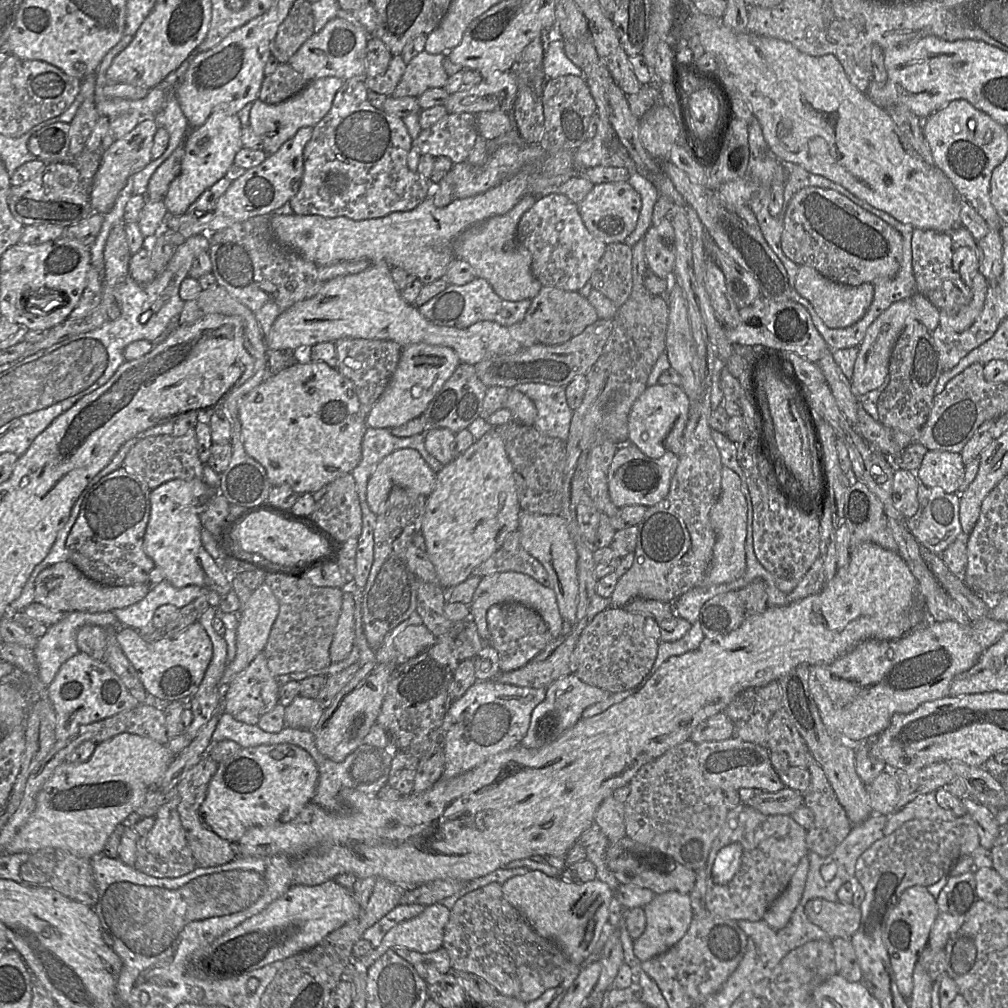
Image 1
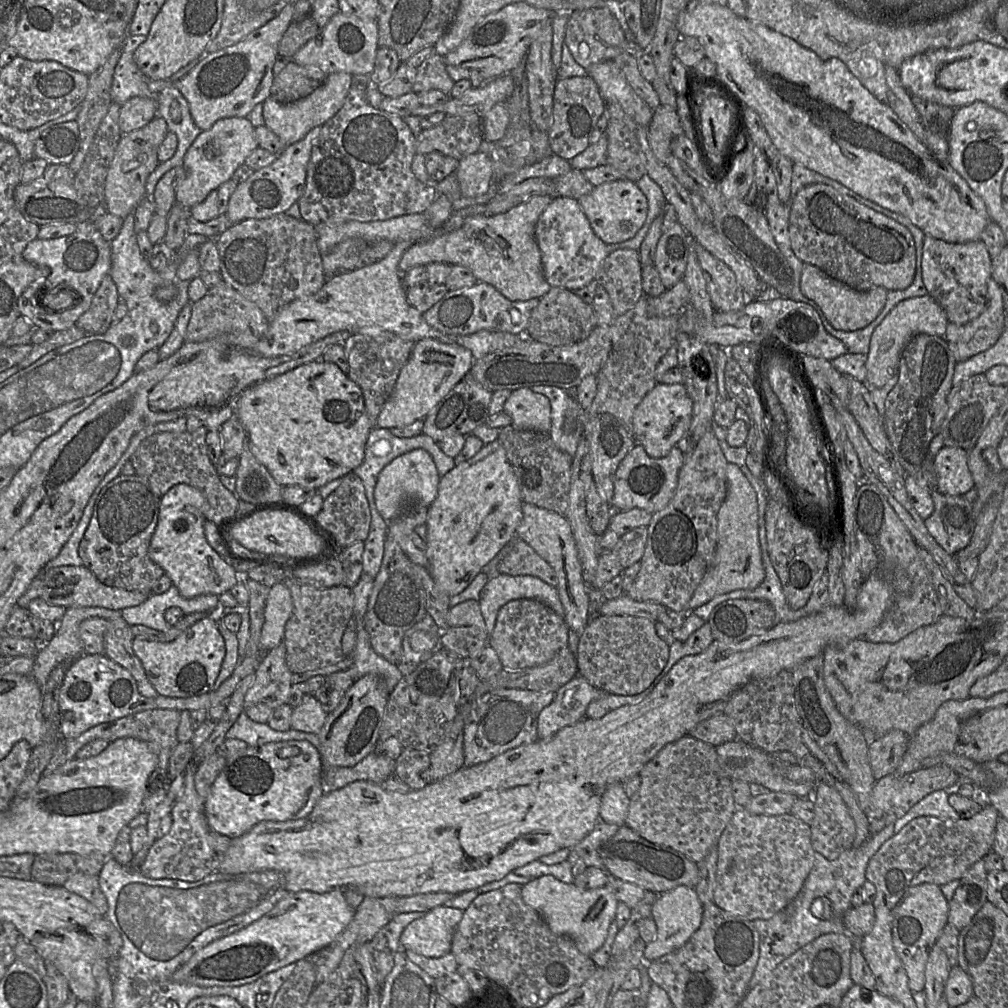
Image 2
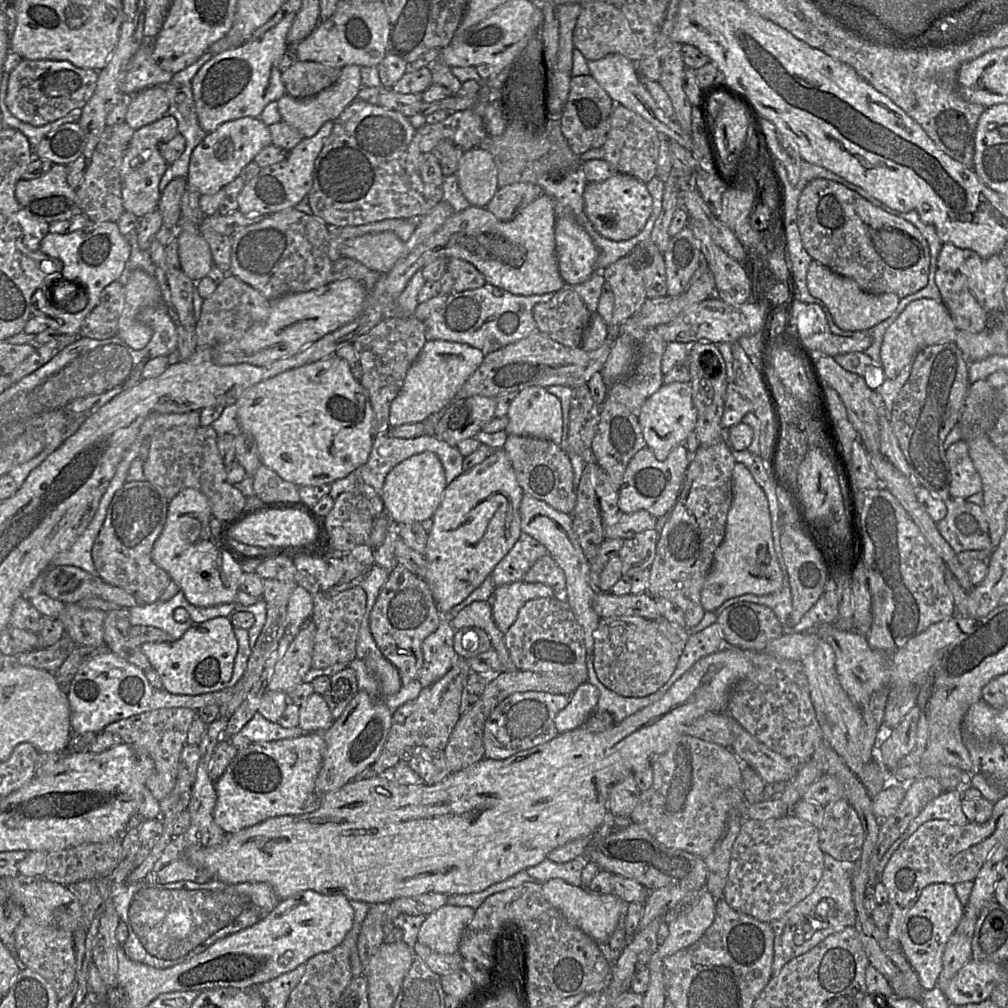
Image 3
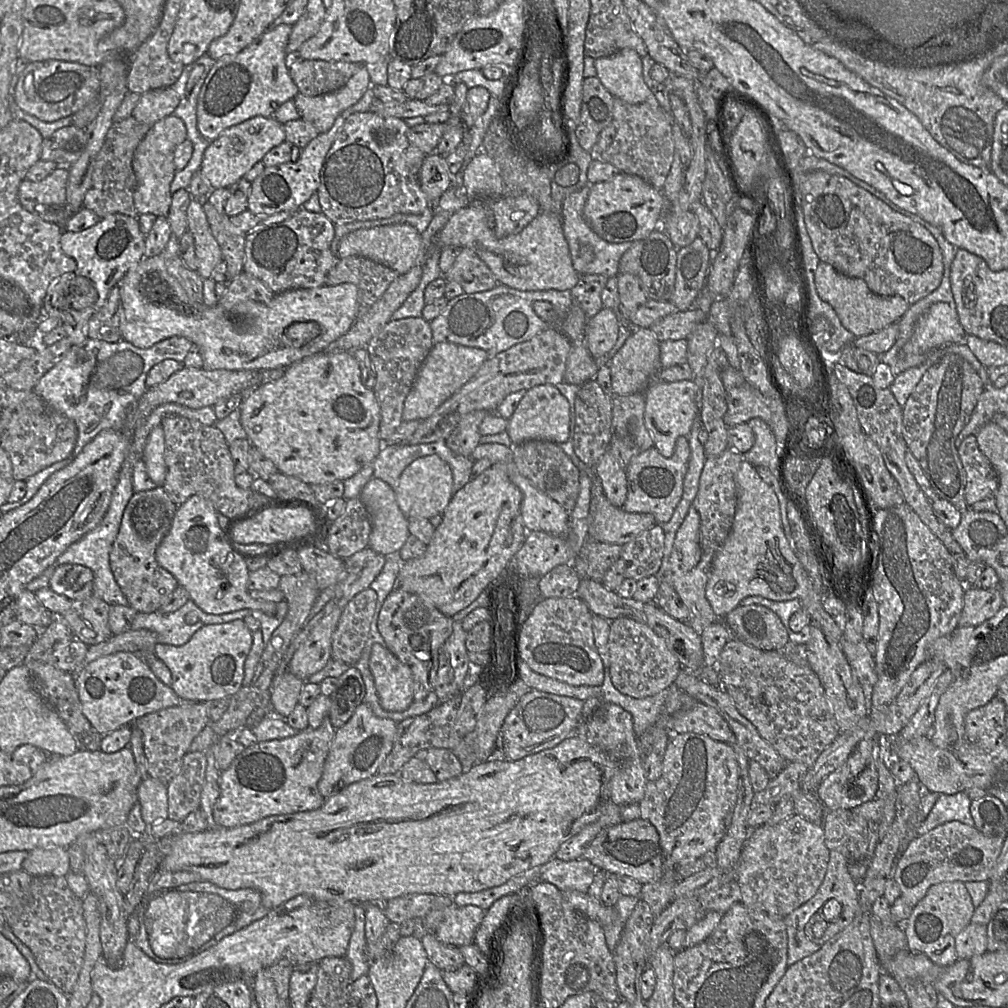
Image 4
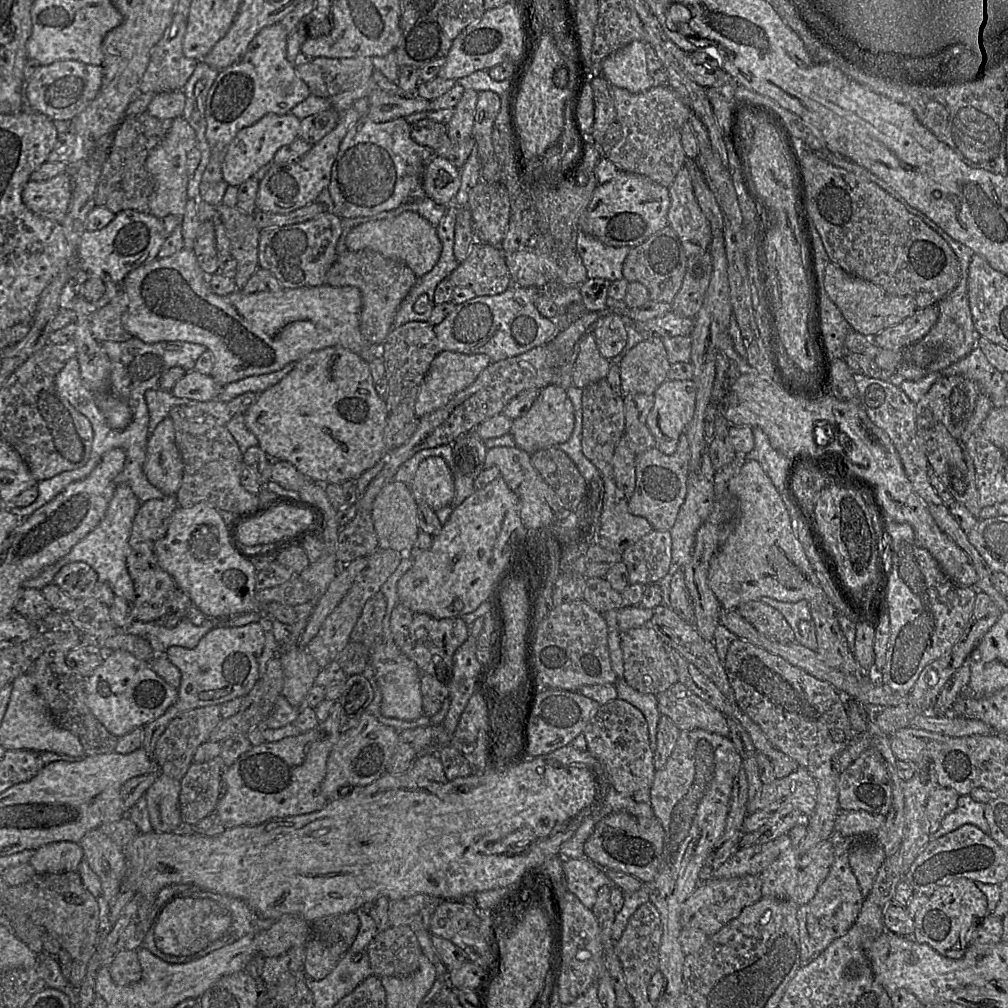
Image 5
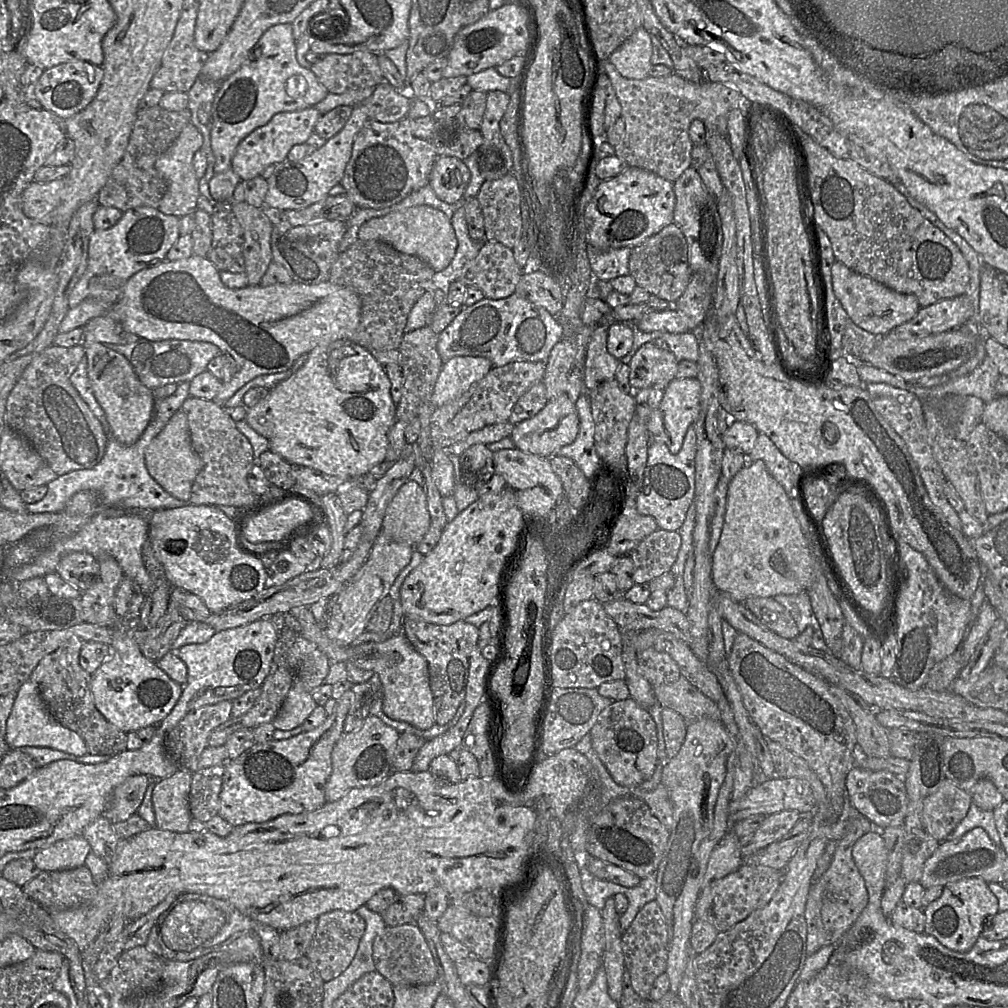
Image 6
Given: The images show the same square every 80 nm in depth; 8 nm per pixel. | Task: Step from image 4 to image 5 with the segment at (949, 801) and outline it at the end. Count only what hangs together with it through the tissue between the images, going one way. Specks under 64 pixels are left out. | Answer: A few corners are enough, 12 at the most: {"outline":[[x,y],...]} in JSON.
{"outline":[[961,795],[956,809],[942,820],[931,839],[966,824],[989,835],[984,804]]}

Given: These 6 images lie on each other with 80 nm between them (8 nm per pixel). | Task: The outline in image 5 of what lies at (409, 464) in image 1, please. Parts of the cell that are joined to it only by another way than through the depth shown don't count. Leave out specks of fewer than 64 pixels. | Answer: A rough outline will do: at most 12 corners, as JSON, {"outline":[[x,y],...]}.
{"outline":[[439,456],[424,459],[408,485],[418,506],[451,505],[453,473]]}

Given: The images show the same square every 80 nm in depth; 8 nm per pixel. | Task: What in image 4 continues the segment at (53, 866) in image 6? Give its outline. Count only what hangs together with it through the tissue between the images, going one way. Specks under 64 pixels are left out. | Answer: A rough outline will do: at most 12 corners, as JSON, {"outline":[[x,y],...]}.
{"outline":[[61,846],[28,852],[21,869],[32,877],[66,876]]}

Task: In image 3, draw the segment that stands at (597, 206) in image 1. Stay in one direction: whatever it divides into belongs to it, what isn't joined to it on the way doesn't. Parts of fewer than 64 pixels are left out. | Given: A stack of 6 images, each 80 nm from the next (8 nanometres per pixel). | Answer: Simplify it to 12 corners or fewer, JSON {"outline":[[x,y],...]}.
{"outline":[[644,182],[587,183],[584,212],[604,238],[638,235],[652,213]]}

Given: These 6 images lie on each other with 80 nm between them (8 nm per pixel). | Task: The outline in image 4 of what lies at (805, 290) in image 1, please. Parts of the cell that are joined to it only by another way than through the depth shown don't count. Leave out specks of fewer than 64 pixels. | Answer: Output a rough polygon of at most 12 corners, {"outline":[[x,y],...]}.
{"outline":[[821,261],[814,285],[856,337],[896,323],[904,298]]}

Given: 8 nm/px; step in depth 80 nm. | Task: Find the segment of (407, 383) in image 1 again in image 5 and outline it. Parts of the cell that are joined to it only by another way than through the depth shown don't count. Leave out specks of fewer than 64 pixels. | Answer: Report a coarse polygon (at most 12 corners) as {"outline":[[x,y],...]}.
{"outline":[[439,352],[420,385],[415,416],[444,406],[491,363]]}

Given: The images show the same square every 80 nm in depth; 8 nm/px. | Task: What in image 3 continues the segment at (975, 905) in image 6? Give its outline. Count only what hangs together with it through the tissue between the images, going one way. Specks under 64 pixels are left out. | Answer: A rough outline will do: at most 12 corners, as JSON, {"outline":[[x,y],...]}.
{"outline":[[927,885],[905,914],[900,947],[925,991],[964,914],[954,885]]}

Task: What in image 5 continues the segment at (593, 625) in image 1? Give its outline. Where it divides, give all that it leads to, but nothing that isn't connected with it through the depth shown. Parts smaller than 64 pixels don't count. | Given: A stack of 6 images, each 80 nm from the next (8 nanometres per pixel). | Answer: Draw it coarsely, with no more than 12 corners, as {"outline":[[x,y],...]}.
{"outline":[[651,628],[621,633],[623,678],[640,693],[677,682],[668,646]]}

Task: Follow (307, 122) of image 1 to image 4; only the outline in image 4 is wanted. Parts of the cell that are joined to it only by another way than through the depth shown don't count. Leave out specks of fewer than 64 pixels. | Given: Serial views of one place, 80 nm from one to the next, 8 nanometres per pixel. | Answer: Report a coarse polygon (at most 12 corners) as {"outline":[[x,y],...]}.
{"outline":[[361,65],[342,88],[299,93],[300,119],[324,133],[371,85]]}

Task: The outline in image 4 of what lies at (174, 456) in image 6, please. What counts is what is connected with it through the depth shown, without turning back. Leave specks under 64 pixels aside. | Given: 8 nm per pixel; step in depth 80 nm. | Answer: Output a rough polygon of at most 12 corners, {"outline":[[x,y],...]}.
{"outline":[[160,424],[150,431],[141,458],[158,486],[167,475]]}

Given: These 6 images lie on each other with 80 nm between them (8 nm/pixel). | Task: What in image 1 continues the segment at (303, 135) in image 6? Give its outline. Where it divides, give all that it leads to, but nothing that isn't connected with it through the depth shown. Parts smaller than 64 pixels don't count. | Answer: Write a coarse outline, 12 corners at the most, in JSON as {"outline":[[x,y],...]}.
{"outline":[[237,115],[190,130],[163,203],[183,215],[243,146]]}

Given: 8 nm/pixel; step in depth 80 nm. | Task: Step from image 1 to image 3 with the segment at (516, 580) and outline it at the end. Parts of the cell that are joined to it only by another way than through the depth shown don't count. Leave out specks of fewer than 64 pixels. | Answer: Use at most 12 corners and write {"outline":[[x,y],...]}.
{"outline":[[518,581],[495,587],[492,618],[505,633],[526,602],[555,596],[549,586]]}

